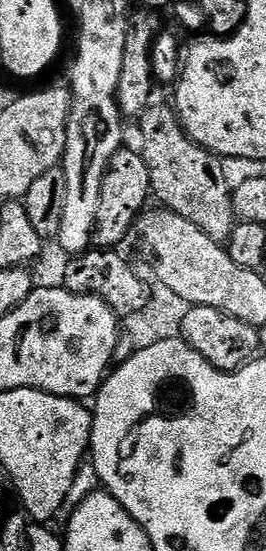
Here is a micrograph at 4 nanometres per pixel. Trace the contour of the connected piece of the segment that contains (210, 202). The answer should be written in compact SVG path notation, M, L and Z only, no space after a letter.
M151 107L137 118L136 125L142 132L140 152L149 171L153 198L163 208L170 209L190 223L200 227L214 242L229 242L236 224L232 185L228 183L225 162L203 145L197 145L184 131L173 108Z

